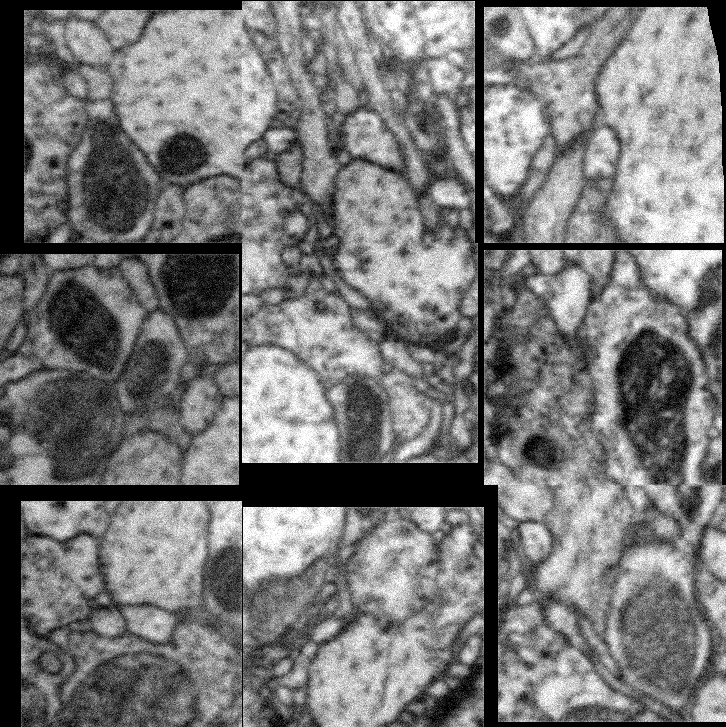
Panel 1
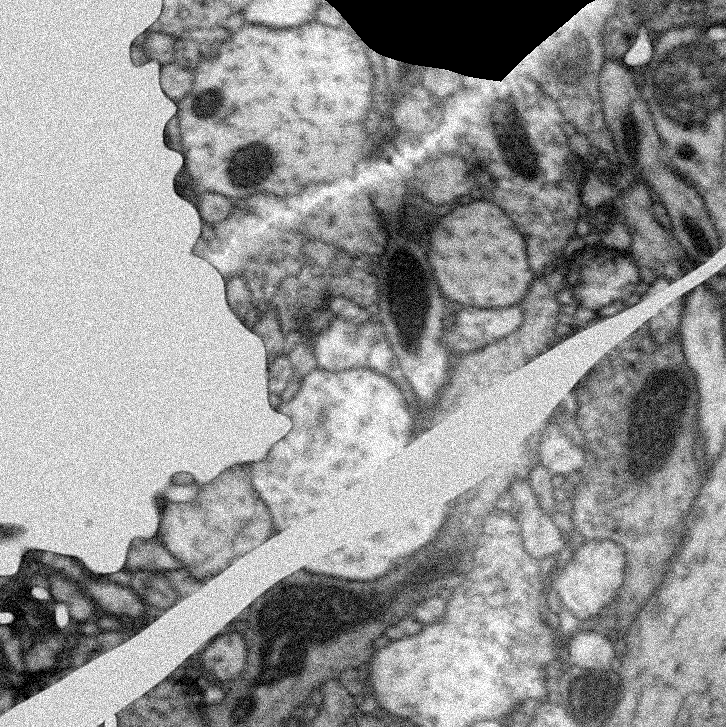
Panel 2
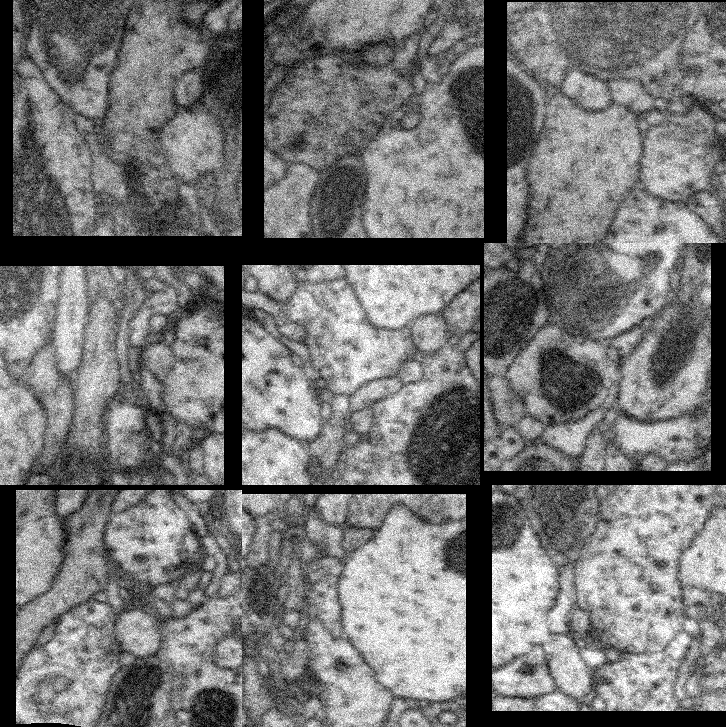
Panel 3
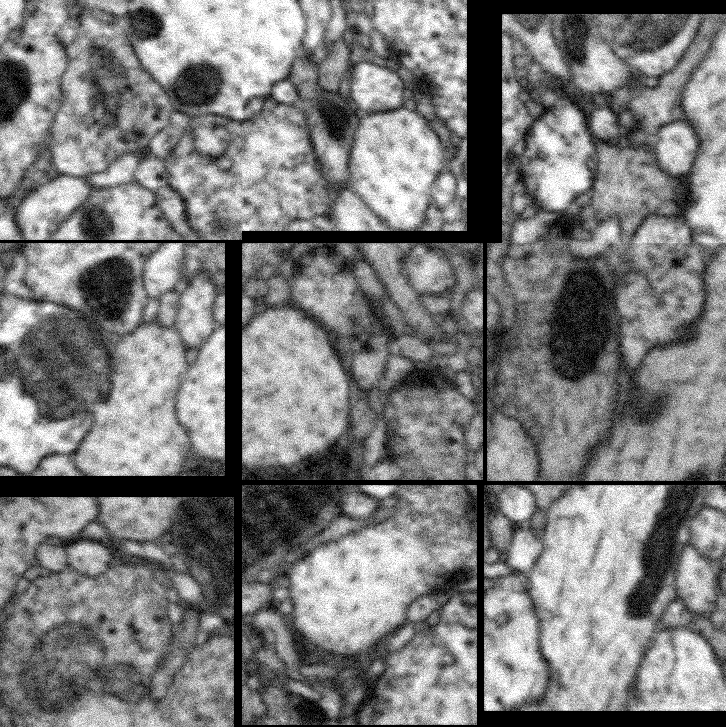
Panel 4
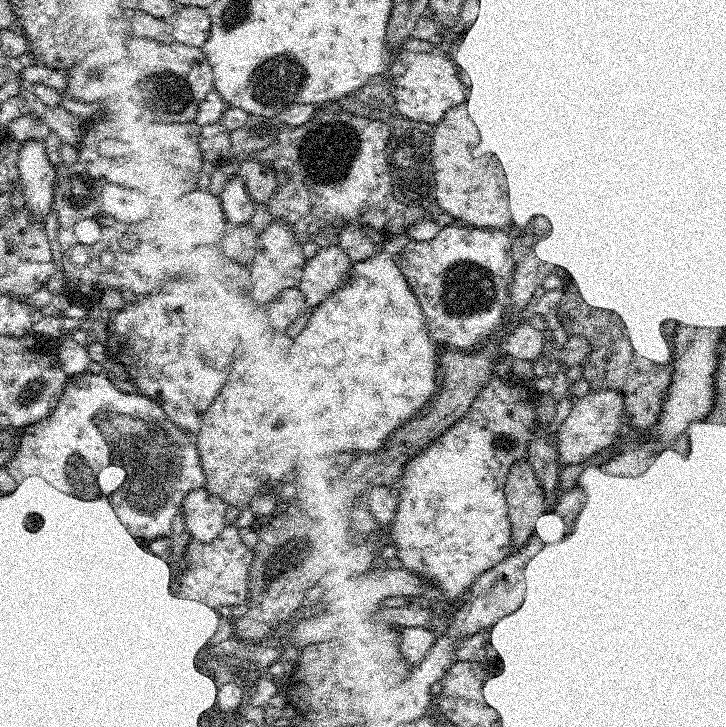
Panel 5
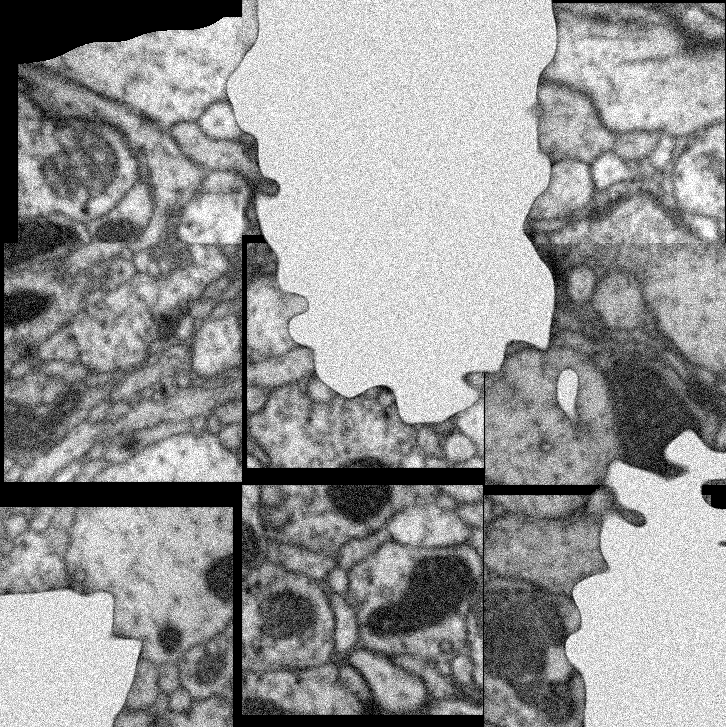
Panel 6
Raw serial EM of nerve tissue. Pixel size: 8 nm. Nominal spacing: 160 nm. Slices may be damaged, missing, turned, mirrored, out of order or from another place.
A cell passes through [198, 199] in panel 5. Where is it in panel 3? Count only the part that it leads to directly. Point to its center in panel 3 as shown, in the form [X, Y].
[668, 375]

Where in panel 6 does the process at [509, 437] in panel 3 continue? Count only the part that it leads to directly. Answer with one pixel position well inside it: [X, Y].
[316, 564]

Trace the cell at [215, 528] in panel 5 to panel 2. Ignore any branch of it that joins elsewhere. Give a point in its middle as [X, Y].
[142, 550]

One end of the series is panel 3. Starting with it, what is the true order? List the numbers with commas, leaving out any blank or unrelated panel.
3, 1, 6, 4, 2, 5

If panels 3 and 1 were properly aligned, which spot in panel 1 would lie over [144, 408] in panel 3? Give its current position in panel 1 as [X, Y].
[488, 275]

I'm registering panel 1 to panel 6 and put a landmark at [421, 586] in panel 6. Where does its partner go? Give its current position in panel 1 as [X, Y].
[106, 330]

